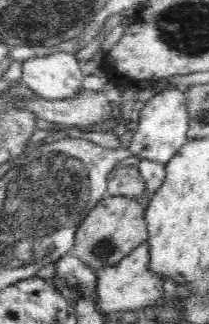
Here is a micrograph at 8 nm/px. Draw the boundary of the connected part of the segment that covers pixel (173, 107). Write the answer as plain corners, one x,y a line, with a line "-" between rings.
168,85
151,97
140,111
138,126
133,132
128,149
141,160
155,161
167,164
178,153
181,146
189,139
187,137
189,116
186,106
186,90

